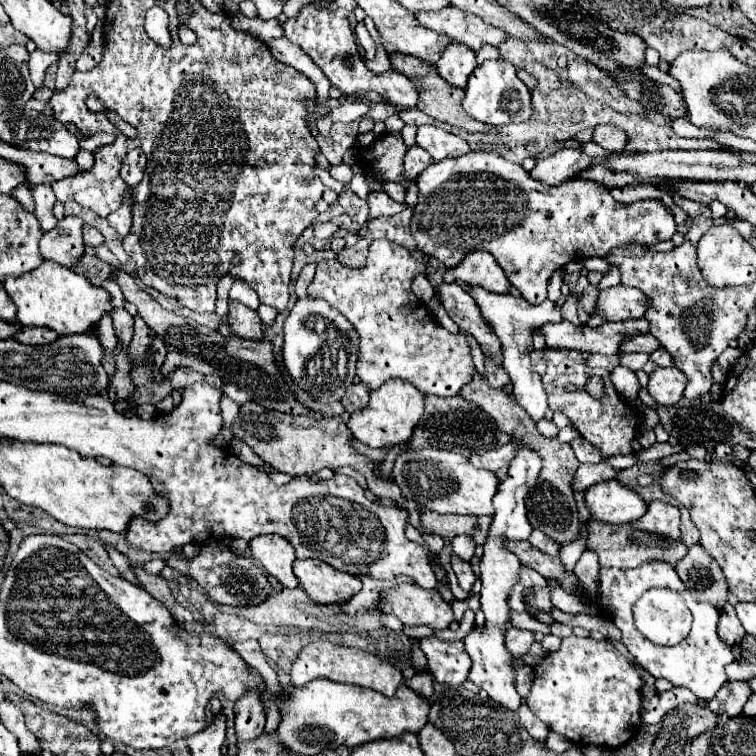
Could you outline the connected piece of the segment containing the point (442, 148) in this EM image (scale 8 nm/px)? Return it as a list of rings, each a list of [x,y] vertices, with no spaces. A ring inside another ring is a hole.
[[[430,124],[418,128],[416,144],[422,146],[436,162],[440,162],[442,158],[458,158],[462,154],[472,152],[466,140]]]

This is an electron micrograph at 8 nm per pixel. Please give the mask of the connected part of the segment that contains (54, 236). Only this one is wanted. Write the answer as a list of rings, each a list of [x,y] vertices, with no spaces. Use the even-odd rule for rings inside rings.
[[[66,216],[50,232],[44,232],[40,242],[42,258],[72,268],[72,264],[84,256],[82,224],[82,218]]]

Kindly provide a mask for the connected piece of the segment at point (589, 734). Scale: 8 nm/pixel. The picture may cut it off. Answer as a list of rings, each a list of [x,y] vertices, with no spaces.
[[[568,636],[562,638],[562,646],[556,652],[546,654],[544,660],[534,668],[534,682],[526,704],[530,706],[534,716],[538,716],[548,726],[548,730],[566,736],[578,746],[594,744],[594,746],[618,748],[628,740],[632,740],[640,730],[642,686],[644,686],[642,676],[636,670],[632,670],[630,662],[626,662],[626,658],[614,648],[610,640],[598,642],[594,638]]]

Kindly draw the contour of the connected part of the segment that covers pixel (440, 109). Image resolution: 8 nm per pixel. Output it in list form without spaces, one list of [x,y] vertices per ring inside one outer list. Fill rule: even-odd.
[[[390,54],[390,62],[392,62],[392,68],[406,74],[406,78],[410,78],[420,94],[418,98],[418,110],[426,112],[428,116],[440,120],[440,122],[446,122],[446,124],[452,124],[452,126],[458,126],[466,132],[492,132],[494,128],[488,126],[488,124],[482,124],[474,118],[470,118],[464,110],[462,110],[462,98],[464,98],[464,90],[458,90],[454,86],[450,86],[444,78],[440,78],[440,74],[436,72],[436,66],[430,66],[426,62],[422,62],[420,58],[414,58],[414,56],[406,56],[406,54]]]

